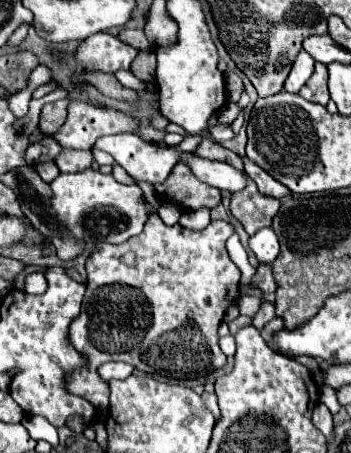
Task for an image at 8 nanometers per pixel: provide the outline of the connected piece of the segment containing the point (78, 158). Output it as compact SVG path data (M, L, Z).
M64 149L62 155L58 155L58 159L54 159L58 169L62 173L76 173L76 171L84 171L92 165L94 157L90 151L76 151L76 149Z

